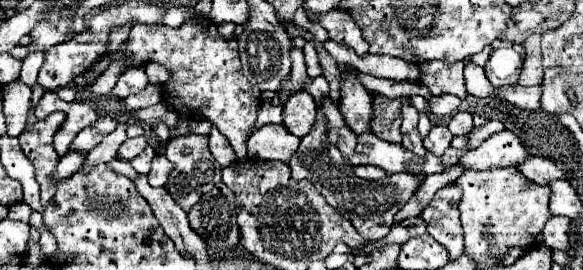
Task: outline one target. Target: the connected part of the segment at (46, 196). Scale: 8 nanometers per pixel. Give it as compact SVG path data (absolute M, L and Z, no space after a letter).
M51 113L43 121L35 121L19 135L19 143L27 159L35 167L35 179L41 185L41 203L47 205L55 195L55 185L51 183L53 171L59 163L59 155L53 149L53 135L61 127L65 115Z

